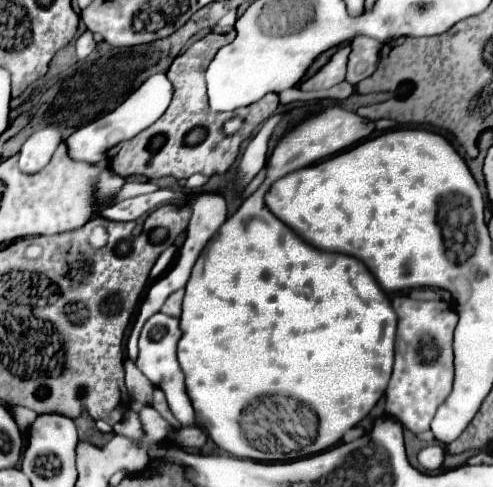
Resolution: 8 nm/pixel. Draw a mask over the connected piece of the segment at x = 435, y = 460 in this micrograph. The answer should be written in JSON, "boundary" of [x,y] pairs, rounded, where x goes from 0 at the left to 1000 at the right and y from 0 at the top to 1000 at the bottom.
{"boundary":[[[868,914],[848,930],[848,951],[868,963],[868,967],[884,967],[897,959],[901,951],[901,918],[897,914]]]}

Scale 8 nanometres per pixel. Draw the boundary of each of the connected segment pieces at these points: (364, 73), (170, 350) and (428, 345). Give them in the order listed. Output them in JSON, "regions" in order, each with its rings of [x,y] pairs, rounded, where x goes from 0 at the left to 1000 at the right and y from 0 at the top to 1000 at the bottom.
{"regions":[[[[730,76],[718,80],[710,92],[714,92],[714,109],[706,121],[706,170],[726,175],[734,162],[751,158],[763,146],[775,88],[751,76]]],[[[312,643],[288,671],[284,684],[284,700],[280,700],[280,737],[276,749],[284,754],[284,762],[300,774],[300,782],[308,782],[316,795],[325,795],[341,819],[345,844],[353,848],[353,856],[365,864],[365,873],[389,873],[394,864],[394,840],[385,828],[385,815],[377,811],[377,795],[373,795],[373,766],[361,749],[357,737],[357,704],[365,696],[365,671],[361,671],[361,655],[333,647],[333,643]]],[[[803,606],[795,626],[807,643],[807,684],[799,766],[783,799],[783,848],[848,893],[872,881],[884,840],[917,803],[917,684],[929,663],[929,643],[901,618],[844,618],[819,606]]]]}

